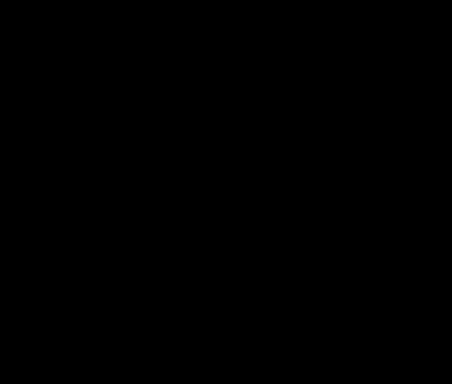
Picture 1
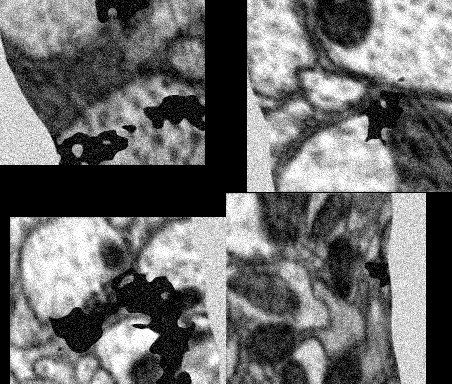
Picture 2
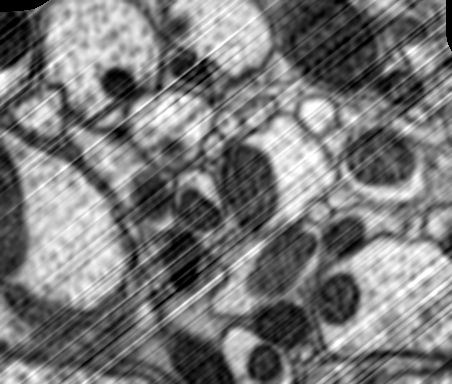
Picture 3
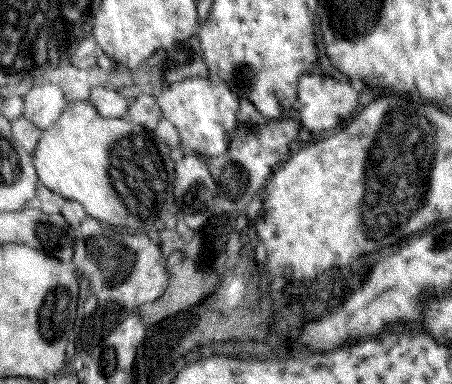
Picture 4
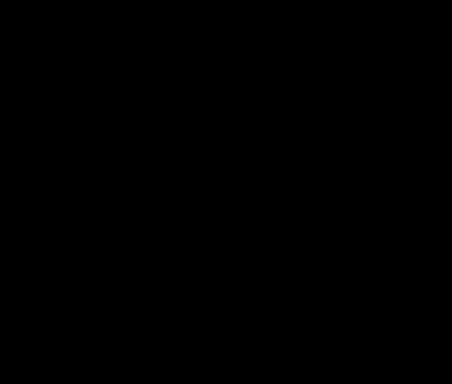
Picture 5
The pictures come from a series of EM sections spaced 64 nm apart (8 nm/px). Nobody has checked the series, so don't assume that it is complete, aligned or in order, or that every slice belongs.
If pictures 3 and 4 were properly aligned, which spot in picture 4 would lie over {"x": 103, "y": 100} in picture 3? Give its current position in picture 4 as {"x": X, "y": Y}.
{"x": 259, "y": 94}

